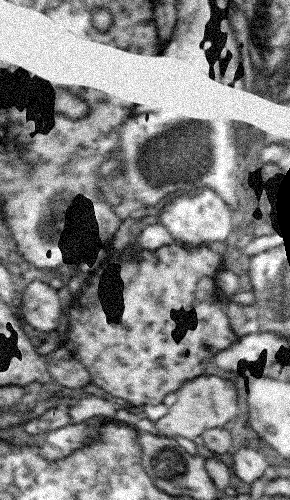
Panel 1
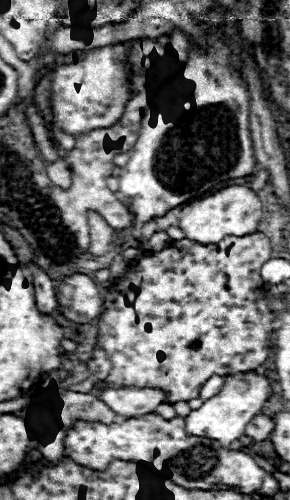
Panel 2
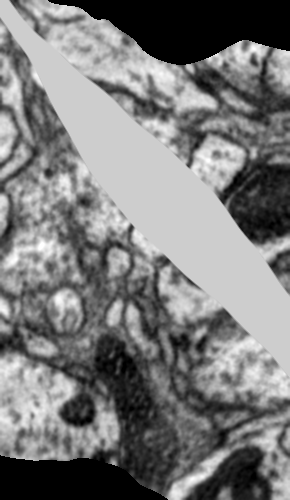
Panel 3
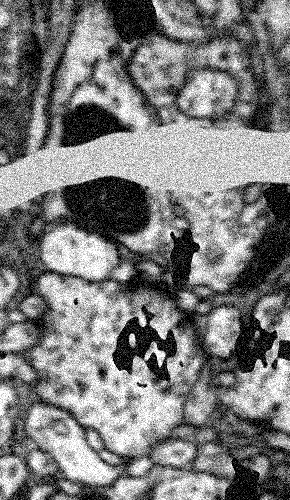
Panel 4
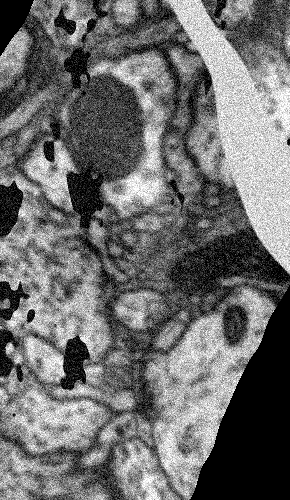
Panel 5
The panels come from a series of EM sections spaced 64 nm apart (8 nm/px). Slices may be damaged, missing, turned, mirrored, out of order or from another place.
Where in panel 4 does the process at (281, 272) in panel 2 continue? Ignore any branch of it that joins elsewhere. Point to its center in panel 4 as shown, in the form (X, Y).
(34, 307)

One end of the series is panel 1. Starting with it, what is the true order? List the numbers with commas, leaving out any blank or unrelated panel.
1, 4, 2, 5, 3

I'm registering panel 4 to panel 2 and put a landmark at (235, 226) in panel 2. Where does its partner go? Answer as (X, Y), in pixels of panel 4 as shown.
(68, 265)

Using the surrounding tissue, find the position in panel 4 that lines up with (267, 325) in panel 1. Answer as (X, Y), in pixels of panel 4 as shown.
(0, 344)

